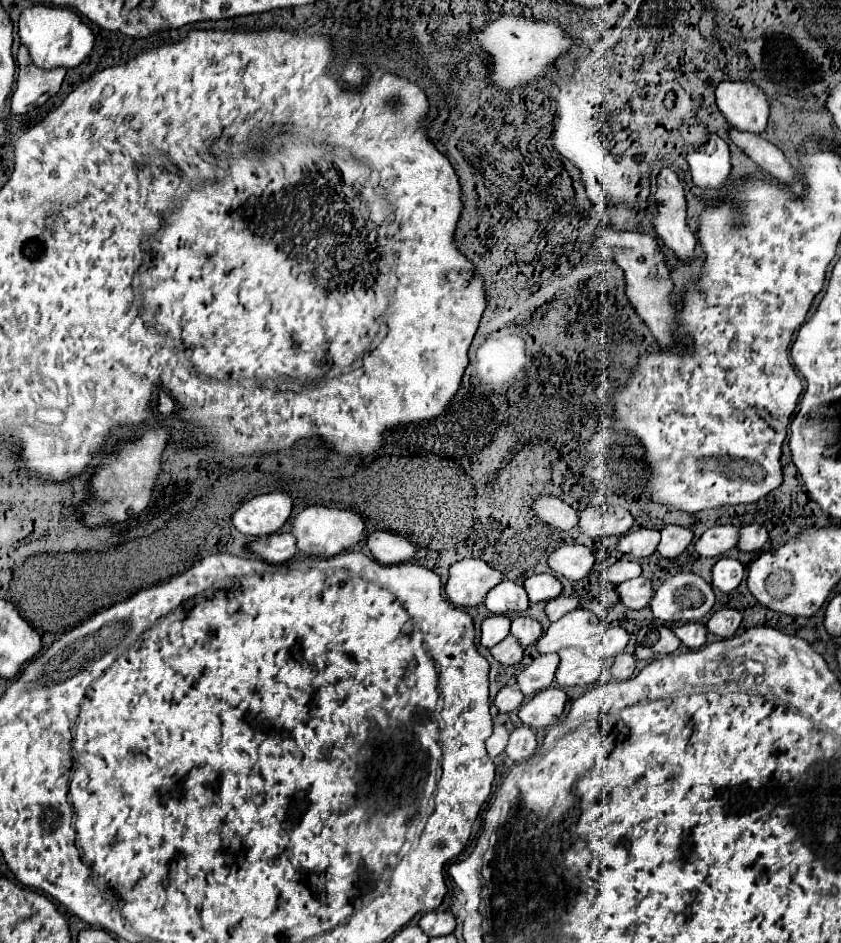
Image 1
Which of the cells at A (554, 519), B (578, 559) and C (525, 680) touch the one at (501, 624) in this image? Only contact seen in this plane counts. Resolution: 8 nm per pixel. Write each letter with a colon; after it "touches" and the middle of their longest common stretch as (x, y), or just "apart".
A: apart
B: apart
C: apart

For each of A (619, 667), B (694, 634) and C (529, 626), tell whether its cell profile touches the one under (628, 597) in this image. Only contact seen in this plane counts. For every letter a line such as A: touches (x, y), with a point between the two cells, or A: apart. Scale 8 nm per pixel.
A: apart
B: apart
C: apart

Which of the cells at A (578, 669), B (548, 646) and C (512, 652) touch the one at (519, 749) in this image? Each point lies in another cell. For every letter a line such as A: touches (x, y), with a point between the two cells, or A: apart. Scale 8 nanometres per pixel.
A: apart
B: apart
C: apart

